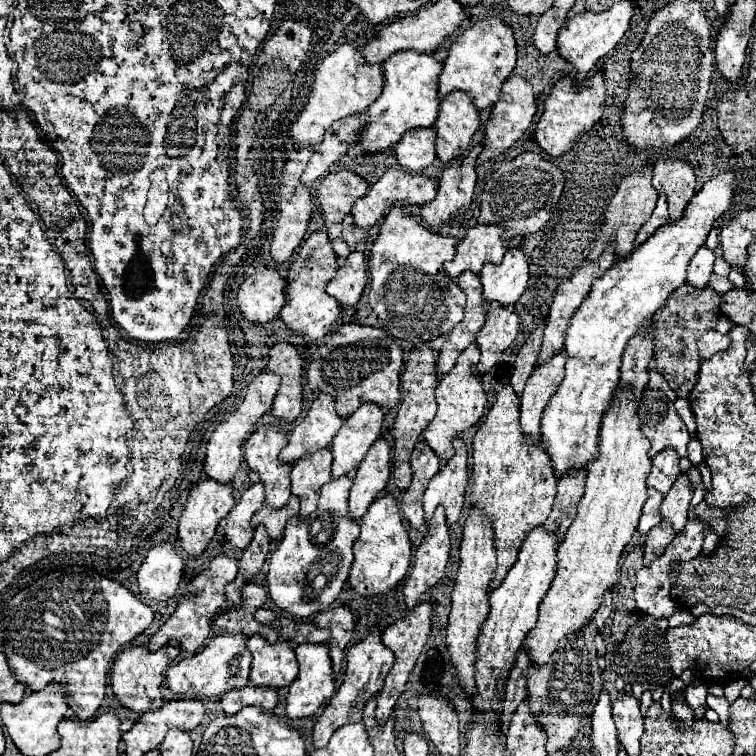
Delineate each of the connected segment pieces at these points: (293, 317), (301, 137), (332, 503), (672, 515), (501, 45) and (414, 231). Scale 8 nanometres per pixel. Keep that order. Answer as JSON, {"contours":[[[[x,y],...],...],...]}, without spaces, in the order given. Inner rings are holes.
{"contours":[[[[325,229],[311,233],[299,245],[295,259],[291,259],[291,267],[287,273],[287,279],[291,279],[291,281],[287,283],[287,303],[281,309],[281,319],[285,321],[285,325],[291,331],[303,335],[305,343],[323,339],[327,333],[333,331],[333,327],[341,319],[339,301],[333,299],[331,295],[327,295],[327,291],[325,291],[327,283],[335,277],[335,271],[339,271],[339,261],[331,247],[329,233]]],[[[347,41],[337,51],[333,51],[333,55],[329,55],[329,59],[323,59],[323,63],[319,65],[313,87],[311,87],[309,101],[307,101],[305,109],[301,111],[301,115],[297,117],[297,121],[291,125],[289,135],[301,145],[303,143],[317,145],[323,141],[325,131],[335,121],[339,121],[347,115],[353,115],[353,113],[363,113],[379,97],[379,91],[383,91],[381,63],[367,63],[361,49],[357,47],[357,43]]],[[[337,477],[325,483],[317,509],[307,517],[287,521],[279,547],[269,557],[269,597],[293,617],[311,617],[331,607],[339,597],[353,563],[353,543],[359,537],[359,521],[349,517],[347,499],[353,477]]],[[[679,475],[677,481],[673,483],[673,487],[669,489],[669,493],[665,495],[663,503],[661,503],[661,515],[663,519],[667,519],[675,533],[683,531],[683,525],[687,523],[687,513],[689,513],[689,501],[691,501],[693,493],[689,489],[689,481],[685,475]]],[[[487,17],[453,41],[449,55],[443,61],[443,73],[439,77],[439,95],[445,97],[447,93],[459,89],[471,97],[477,109],[485,109],[499,99],[501,85],[513,71],[515,59],[517,45],[513,39],[513,29],[497,17]]],[[[395,205],[375,239],[369,255],[369,305],[383,321],[383,327],[397,339],[425,343],[449,333],[465,309],[463,289],[445,275],[443,263],[457,251],[457,239],[423,227],[405,207]]]]}

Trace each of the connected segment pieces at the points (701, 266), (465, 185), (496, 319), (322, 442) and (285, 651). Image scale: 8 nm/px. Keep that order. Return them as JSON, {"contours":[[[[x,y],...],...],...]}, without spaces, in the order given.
{"contours":[[[[705,245],[699,247],[697,255],[691,259],[687,267],[687,283],[693,287],[705,287],[713,271],[713,261],[715,261],[715,251]]],[[[483,143],[471,147],[469,155],[459,157],[449,169],[443,169],[437,197],[421,207],[421,219],[435,227],[449,221],[453,215],[465,211],[471,203],[477,171],[475,159],[483,151]]],[[[489,303],[489,319],[477,335],[477,345],[481,349],[479,373],[487,373],[501,357],[501,353],[513,343],[521,325],[521,317],[499,303]]],[[[319,393],[307,415],[297,423],[289,435],[287,447],[281,451],[279,459],[283,463],[295,463],[305,453],[313,453],[319,447],[327,447],[335,433],[341,429],[343,417],[335,411],[335,399],[331,395]]],[[[253,635],[247,641],[253,655],[251,683],[267,687],[287,687],[297,677],[297,659],[289,641],[267,643],[261,635]]]]}

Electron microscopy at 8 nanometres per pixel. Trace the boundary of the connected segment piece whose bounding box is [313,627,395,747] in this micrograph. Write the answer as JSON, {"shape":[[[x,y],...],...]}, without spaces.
{"shape":[[[375,627],[371,629],[371,633],[361,639],[359,643],[355,643],[349,653],[347,653],[347,669],[345,669],[345,679],[343,685],[337,689],[337,693],[331,697],[329,705],[323,709],[321,717],[317,719],[315,727],[313,727],[313,745],[315,747],[325,747],[331,739],[331,735],[335,733],[335,729],[339,729],[341,725],[347,723],[361,723],[361,713],[363,713],[363,705],[367,703],[367,699],[371,695],[375,695],[377,691],[381,691],[383,681],[387,677],[387,673],[391,671],[395,663],[395,653],[383,645],[381,641],[381,631]]]}

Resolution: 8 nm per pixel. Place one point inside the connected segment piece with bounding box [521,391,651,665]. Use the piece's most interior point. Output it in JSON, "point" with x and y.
{"point":[607,516]}

